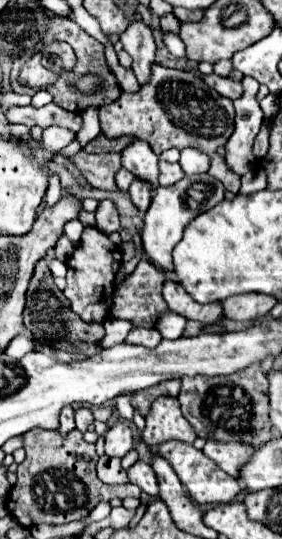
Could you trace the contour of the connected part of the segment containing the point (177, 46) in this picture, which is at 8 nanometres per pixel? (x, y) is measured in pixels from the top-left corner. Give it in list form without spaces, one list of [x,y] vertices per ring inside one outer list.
[[[174,32],[164,34],[164,44],[166,44],[166,48],[170,50],[170,54],[174,54],[174,56],[178,56],[178,58],[186,56],[186,52],[184,52],[184,42],[180,40],[178,34],[174,34]]]

